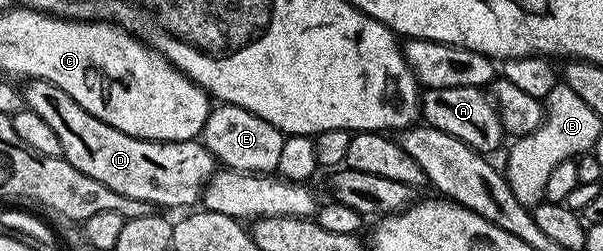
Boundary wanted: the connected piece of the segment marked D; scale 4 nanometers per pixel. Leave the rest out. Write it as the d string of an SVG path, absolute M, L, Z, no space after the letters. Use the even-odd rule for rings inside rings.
M34 79L26 82L23 87L23 94L25 97L25 106L28 110L39 113L39 117L43 117L43 121L47 121L49 128L55 132L55 137L59 137L59 145L61 146L61 155L71 165L75 165L75 169L79 169L79 173L87 173L87 177L95 177L95 181L103 181L103 185L107 185L107 189L111 189L115 193L123 193L123 197L135 197L135 201L143 201L144 203L152 205L157 209L169 209L165 207L185 207L181 209L189 209L200 200L201 193L205 189L207 180L214 175L215 172L215 156L212 151L205 148L204 143L197 139L188 139L187 141L179 141L178 143L166 143L155 139L136 139L127 133L123 133L119 129L115 129L111 125L107 125L103 121L99 121L99 117L95 117L91 113L87 113L87 109L83 109L83 105L79 105L79 101L75 101L67 93L63 93L63 89L59 89L59 85L51 85L42 79Z

